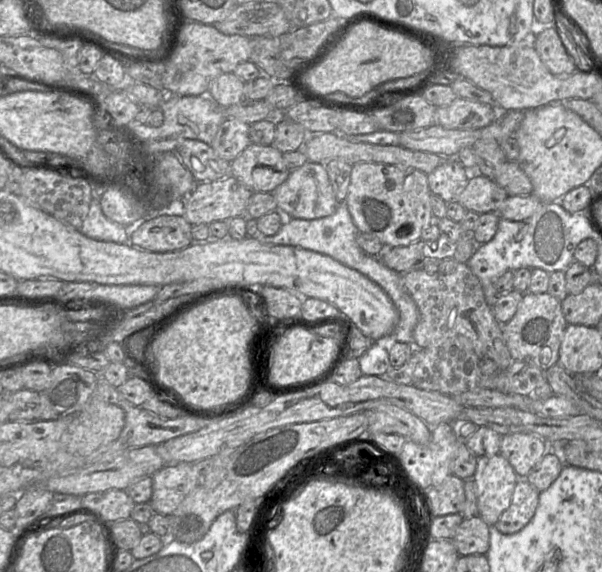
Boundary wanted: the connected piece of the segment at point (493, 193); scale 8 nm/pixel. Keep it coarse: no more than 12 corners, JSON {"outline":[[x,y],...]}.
{"outline":[[493,178],[470,179],[456,200],[478,214],[496,212],[508,193]]}

